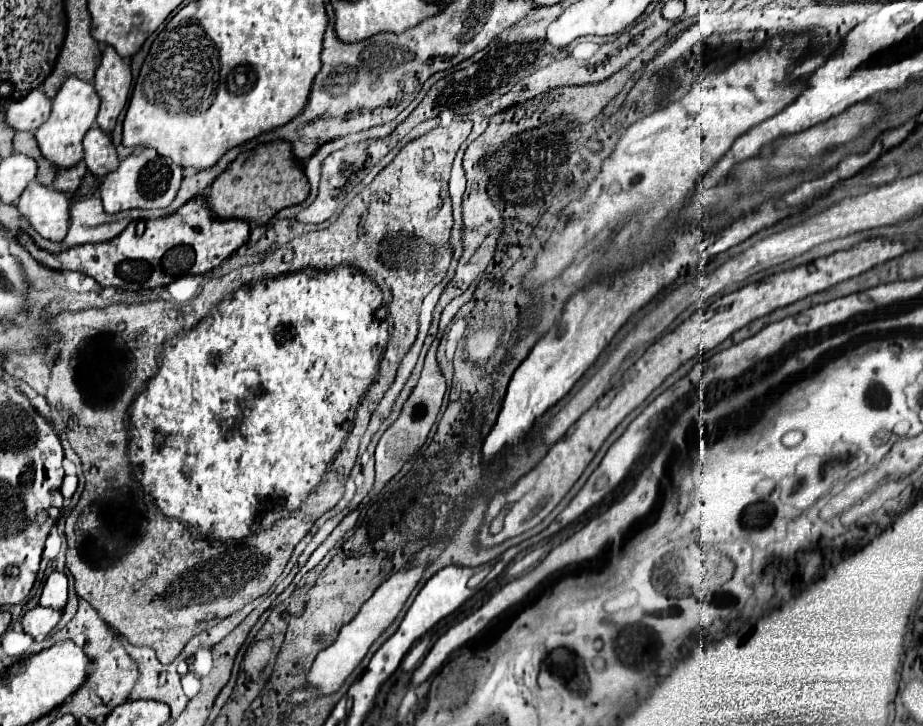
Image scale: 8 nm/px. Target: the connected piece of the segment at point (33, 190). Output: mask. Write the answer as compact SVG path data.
M31 182L17 202L17 210L39 232L39 236L61 242L69 228L69 202L67 196Z

